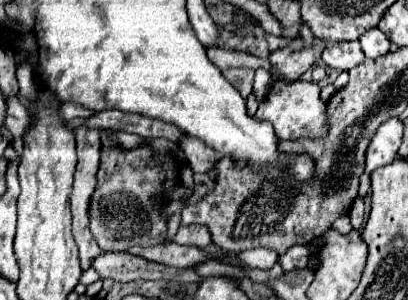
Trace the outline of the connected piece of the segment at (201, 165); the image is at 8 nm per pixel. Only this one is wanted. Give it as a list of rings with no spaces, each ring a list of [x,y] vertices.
[[[186,137],[184,143],[180,143],[180,147],[184,149],[194,173],[208,173],[208,171],[216,169],[216,163],[220,159],[226,157],[226,155],[216,155],[212,151],[212,147],[204,145],[204,141],[200,141],[196,137]]]

